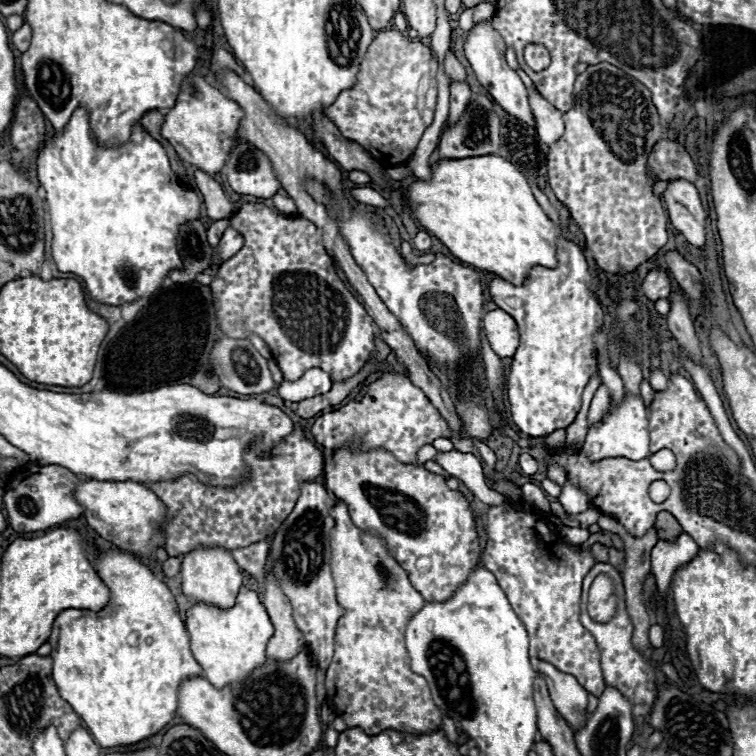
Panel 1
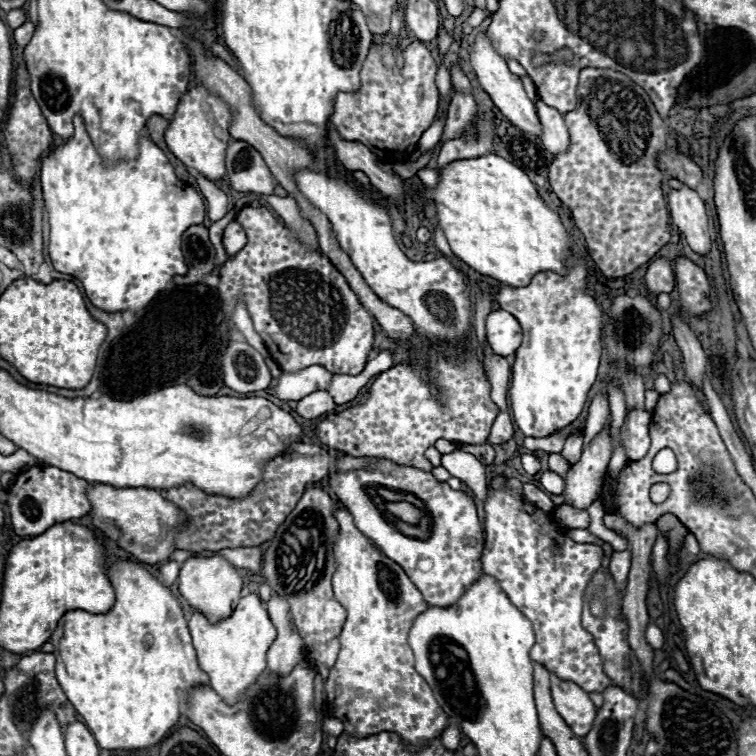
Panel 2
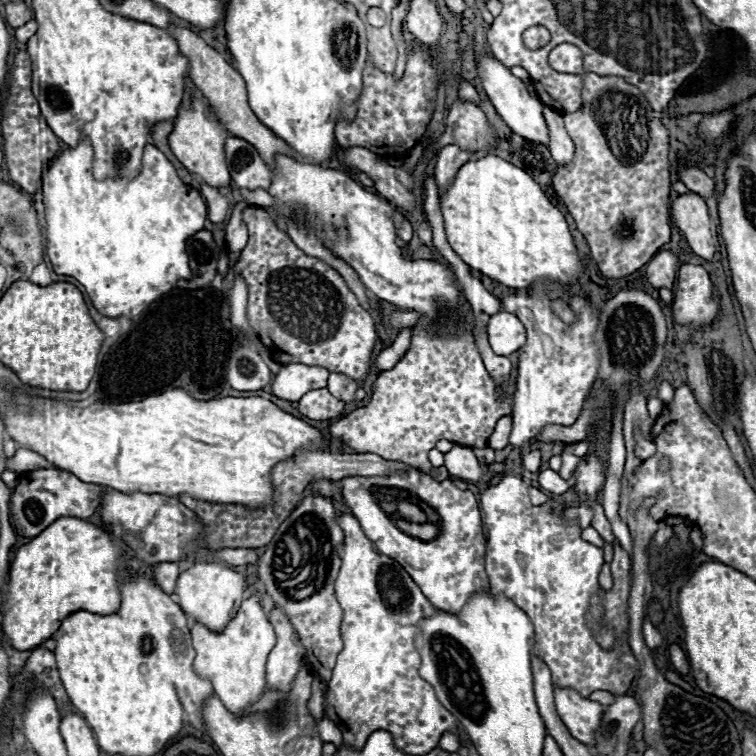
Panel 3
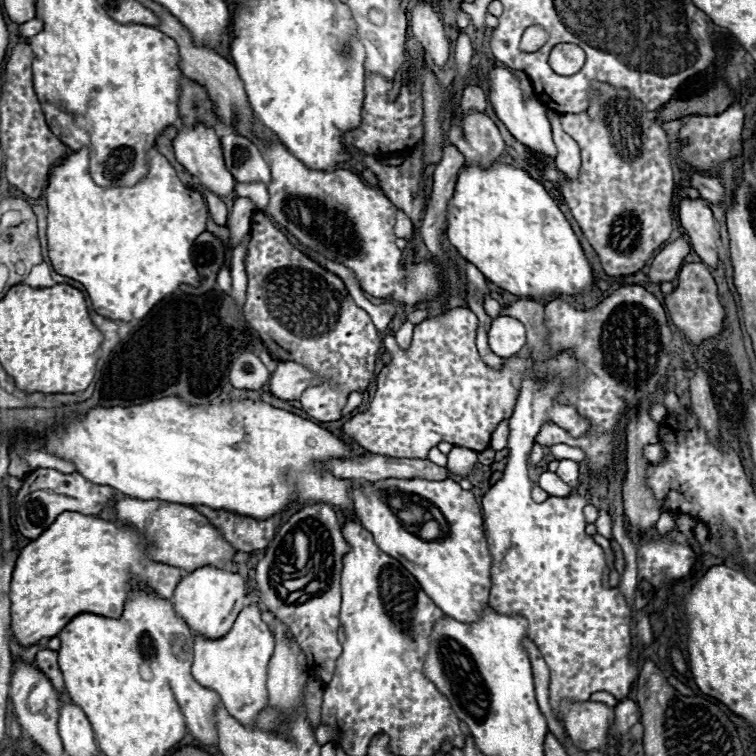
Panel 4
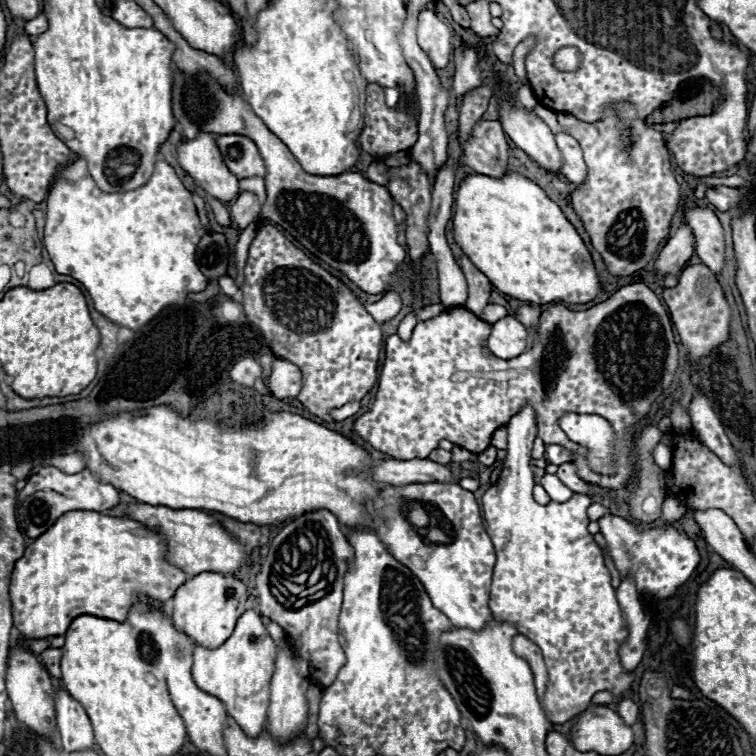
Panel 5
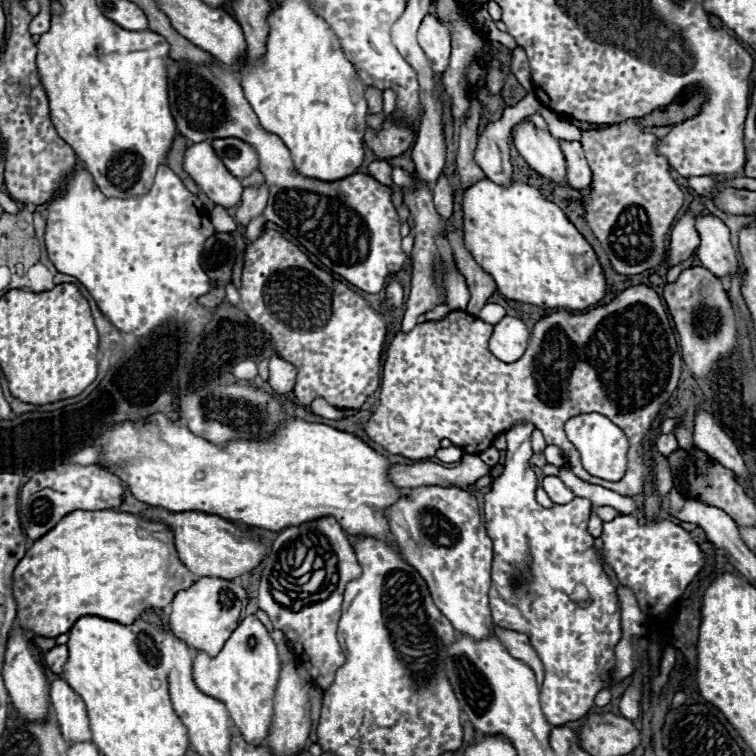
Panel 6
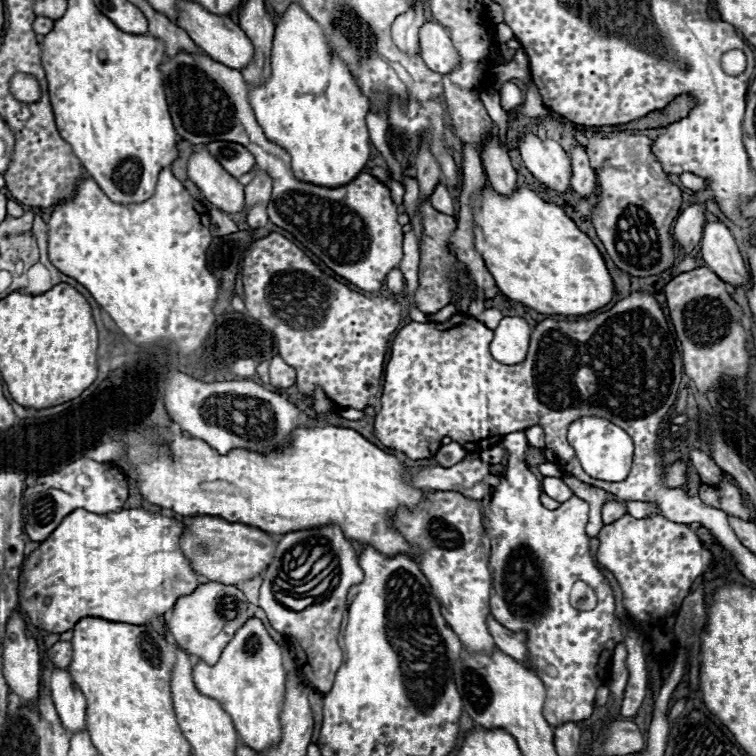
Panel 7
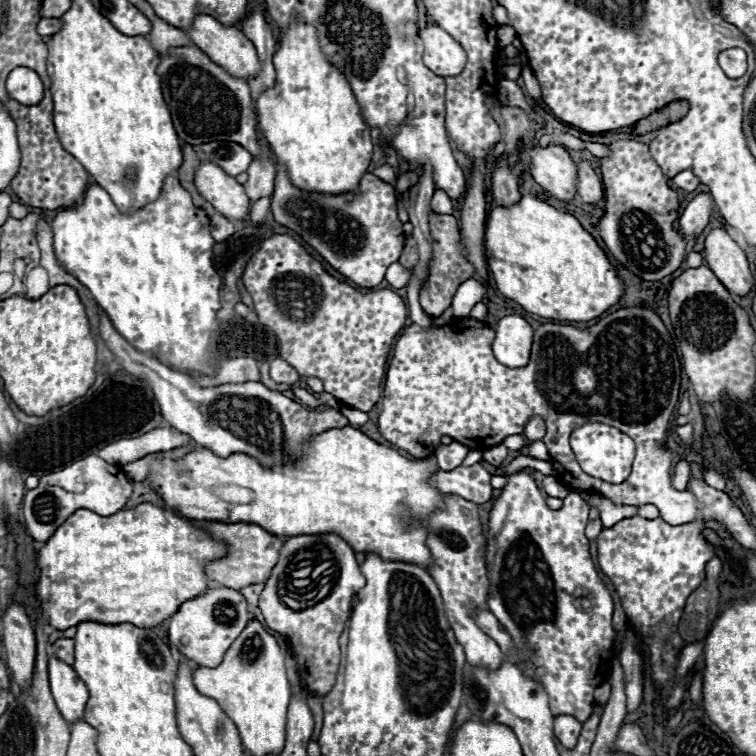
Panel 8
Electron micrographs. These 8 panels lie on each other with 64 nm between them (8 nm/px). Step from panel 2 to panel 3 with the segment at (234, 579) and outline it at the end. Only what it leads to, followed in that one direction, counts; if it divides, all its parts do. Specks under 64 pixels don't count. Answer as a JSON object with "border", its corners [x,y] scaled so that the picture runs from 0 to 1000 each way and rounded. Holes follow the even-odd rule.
{"border":[[[280,741],[280,743],[254,743],[238,762],[233,772],[233,788],[235,799],[243,810],[249,810],[257,820],[267,823],[270,828],[280,833],[296,831],[307,815],[312,815],[312,804],[320,796],[323,783],[323,762],[312,754]]]}

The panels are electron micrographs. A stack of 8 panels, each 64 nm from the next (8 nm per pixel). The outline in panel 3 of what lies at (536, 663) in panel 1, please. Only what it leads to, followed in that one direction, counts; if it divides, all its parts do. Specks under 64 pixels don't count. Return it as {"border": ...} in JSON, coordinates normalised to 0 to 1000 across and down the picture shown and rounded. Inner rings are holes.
{"border":[[[733,910],[735,937],[746,958],[751,960],[754,971],[767,979],[770,984],[783,987],[786,984],[786,968],[794,960],[794,950],[799,944],[799,937],[791,929],[783,929],[772,921],[767,921],[757,910]]]}

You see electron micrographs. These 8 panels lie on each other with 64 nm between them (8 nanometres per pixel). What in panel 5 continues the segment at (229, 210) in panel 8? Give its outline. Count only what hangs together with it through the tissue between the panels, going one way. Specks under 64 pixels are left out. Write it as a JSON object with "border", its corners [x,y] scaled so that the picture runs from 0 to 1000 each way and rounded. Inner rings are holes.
{"border":[[[265,175],[259,183],[235,190],[235,214],[262,243],[291,267],[315,259],[315,235],[302,228],[283,177]]]}

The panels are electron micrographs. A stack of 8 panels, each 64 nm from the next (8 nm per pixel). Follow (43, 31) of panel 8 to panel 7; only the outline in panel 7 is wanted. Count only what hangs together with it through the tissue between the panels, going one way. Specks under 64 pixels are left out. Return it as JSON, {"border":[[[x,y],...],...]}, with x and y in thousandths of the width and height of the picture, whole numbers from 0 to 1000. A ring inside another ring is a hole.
{"border":[[[50,21],[50,24],[45,26],[45,32],[42,32],[42,40],[45,40],[48,45],[58,48],[58,45],[63,45],[63,42],[69,40],[69,34],[71,34],[71,26],[66,26],[66,24],[61,24],[61,21]]]}

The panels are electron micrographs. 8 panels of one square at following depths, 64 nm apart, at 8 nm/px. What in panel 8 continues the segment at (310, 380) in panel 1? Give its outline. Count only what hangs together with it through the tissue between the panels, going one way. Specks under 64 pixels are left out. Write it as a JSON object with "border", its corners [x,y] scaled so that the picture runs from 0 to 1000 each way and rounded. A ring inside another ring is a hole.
{"border":[[[373,474],[360,476],[360,481],[357,481],[357,500],[362,505],[368,505],[368,508],[384,508],[384,511],[397,503],[394,492],[381,479],[376,479]]]}

